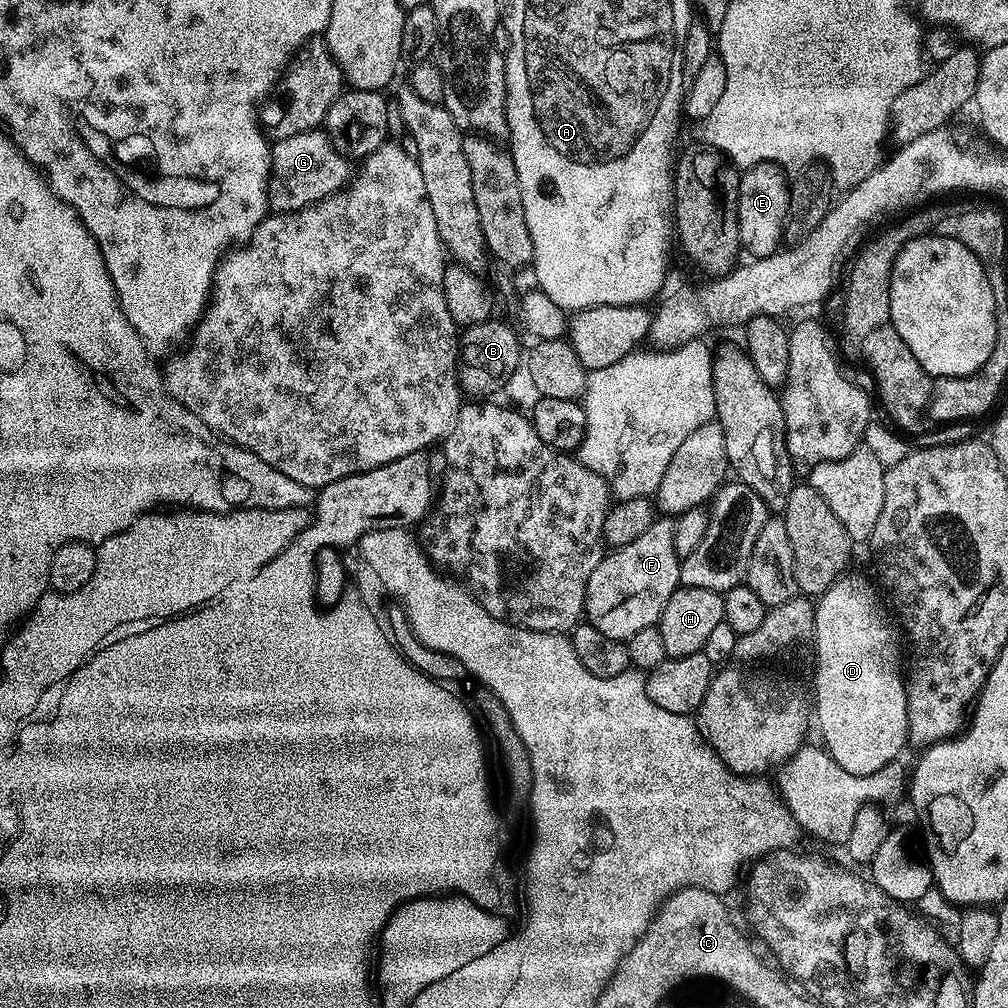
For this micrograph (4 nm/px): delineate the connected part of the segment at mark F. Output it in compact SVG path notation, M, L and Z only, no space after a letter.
M668 518L653 519L650 530L621 548L601 555L584 591L584 616L606 638L627 642L638 630L657 627L670 594L681 587L680 562L674 550L674 523Z

